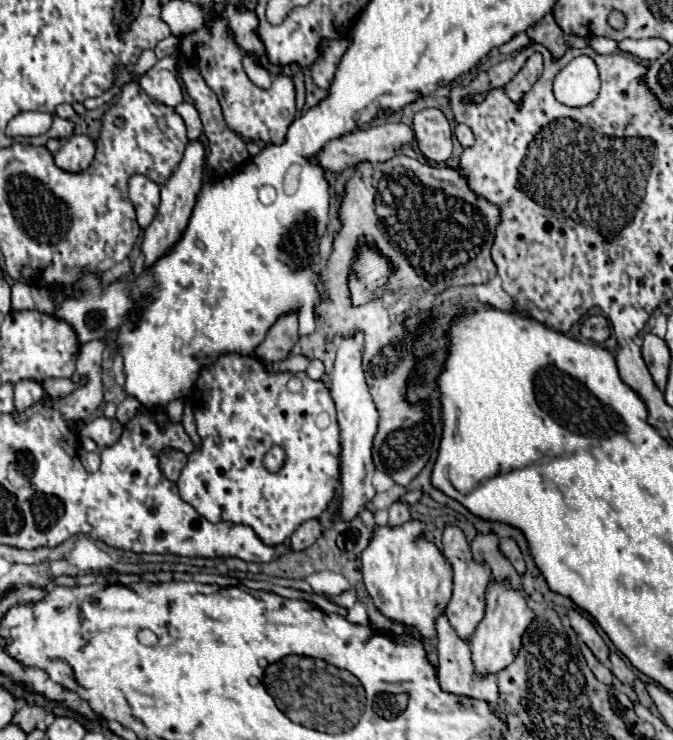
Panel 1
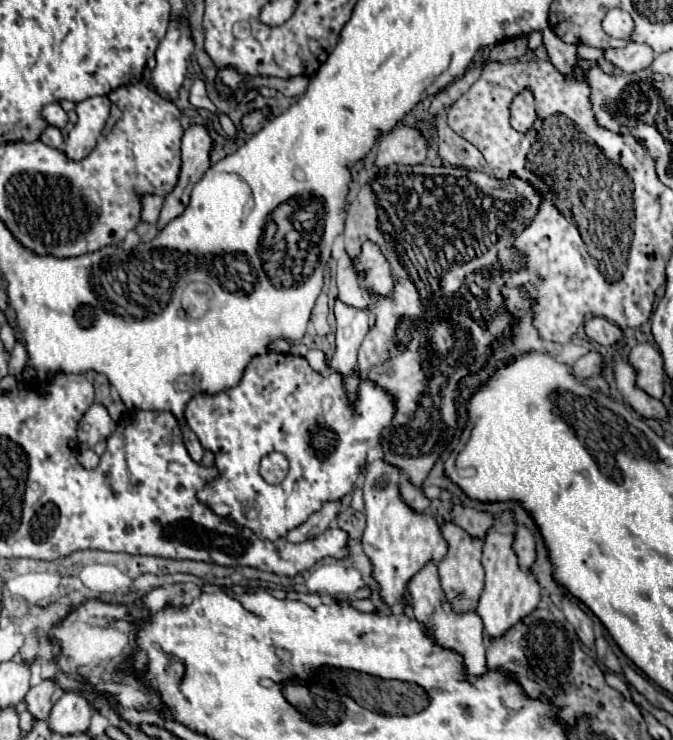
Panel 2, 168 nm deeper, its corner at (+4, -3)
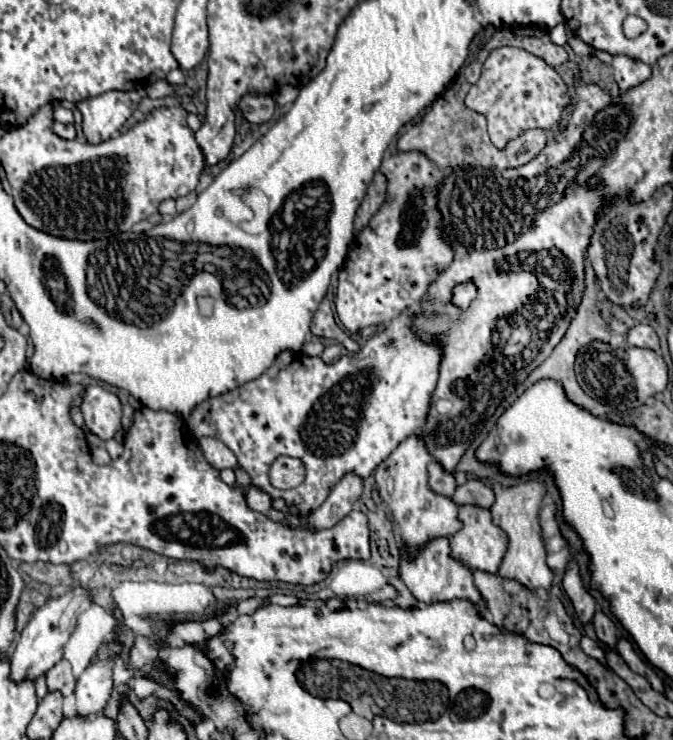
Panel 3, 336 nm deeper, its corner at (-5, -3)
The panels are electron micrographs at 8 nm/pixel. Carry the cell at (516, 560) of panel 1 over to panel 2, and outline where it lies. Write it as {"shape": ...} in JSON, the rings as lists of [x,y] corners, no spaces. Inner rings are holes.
{"shape":[[[524,525],[516,527],[516,553],[524,569],[530,569],[532,563],[536,561],[536,539],[534,533]]]}

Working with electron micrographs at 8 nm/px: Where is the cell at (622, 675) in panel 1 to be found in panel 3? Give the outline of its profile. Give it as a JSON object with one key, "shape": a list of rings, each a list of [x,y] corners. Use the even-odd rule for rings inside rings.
{"shape":[[[595,613],[593,617],[593,627],[597,633],[597,639],[607,647],[607,649],[615,649],[617,647],[617,629],[613,625],[613,621],[605,615],[605,613]]]}

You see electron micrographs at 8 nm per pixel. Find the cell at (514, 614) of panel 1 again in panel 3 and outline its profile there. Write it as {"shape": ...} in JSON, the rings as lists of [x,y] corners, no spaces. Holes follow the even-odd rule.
{"shape":[[[527,481],[511,489],[503,489],[501,485],[495,485],[493,491],[495,491],[495,503],[491,507],[491,517],[493,523],[507,535],[507,553],[499,567],[499,577],[513,579],[525,585],[529,591],[549,589],[553,583],[553,571],[545,563],[547,553],[543,547],[539,519],[537,519],[539,505],[545,497],[545,487],[539,481]]]}

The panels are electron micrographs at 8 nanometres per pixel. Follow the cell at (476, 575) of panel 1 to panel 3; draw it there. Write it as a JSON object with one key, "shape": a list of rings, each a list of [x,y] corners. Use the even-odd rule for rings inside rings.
{"shape":[[[463,505],[459,507],[459,521],[463,523],[463,529],[449,539],[451,543],[451,557],[467,565],[471,571],[485,571],[485,573],[497,573],[505,551],[507,551],[507,539],[505,533],[493,525],[491,513],[483,507],[475,505]]]}

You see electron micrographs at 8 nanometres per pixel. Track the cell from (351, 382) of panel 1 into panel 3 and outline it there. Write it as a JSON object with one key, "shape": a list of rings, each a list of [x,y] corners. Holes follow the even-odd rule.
{"shape":[[[395,153],[383,159],[381,173],[387,177],[387,203],[371,223],[355,237],[339,273],[335,311],[351,335],[369,325],[387,325],[401,313],[419,307],[427,285],[449,267],[453,249],[441,235],[437,211],[437,185],[445,177],[421,153]]]}

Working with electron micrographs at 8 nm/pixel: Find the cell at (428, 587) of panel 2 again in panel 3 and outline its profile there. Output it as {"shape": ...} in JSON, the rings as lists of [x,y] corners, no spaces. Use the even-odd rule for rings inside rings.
{"shape":[[[433,539],[427,547],[415,557],[407,559],[405,551],[401,549],[401,579],[407,589],[413,593],[415,599],[433,603],[433,601],[451,601],[451,599],[467,599],[477,607],[477,613],[485,617],[485,601],[473,583],[473,573],[459,561],[449,555],[449,539]]]}

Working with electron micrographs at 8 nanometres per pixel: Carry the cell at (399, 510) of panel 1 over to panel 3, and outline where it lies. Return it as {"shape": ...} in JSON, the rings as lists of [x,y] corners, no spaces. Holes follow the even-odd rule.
{"shape":[[[437,461],[429,465],[429,489],[433,489],[433,493],[443,497],[451,497],[455,489],[453,473],[445,473]]]}

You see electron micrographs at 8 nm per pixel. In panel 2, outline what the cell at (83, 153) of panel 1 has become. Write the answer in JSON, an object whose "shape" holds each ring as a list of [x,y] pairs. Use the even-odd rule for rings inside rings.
{"shape":[[[90,97],[76,103],[78,121],[66,139],[66,155],[70,159],[84,159],[94,147],[104,129],[104,123],[110,117],[110,99]]]}

